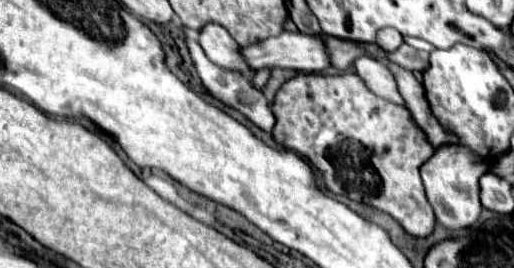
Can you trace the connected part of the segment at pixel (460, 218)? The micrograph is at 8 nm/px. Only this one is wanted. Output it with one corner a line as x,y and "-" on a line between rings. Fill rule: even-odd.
445,144
435,150
435,154
421,166
421,178
425,184
427,200
435,210
437,220
451,230
467,228
471,226
479,214
481,214
481,202
479,202
479,178
489,172
489,164
467,150
461,144

